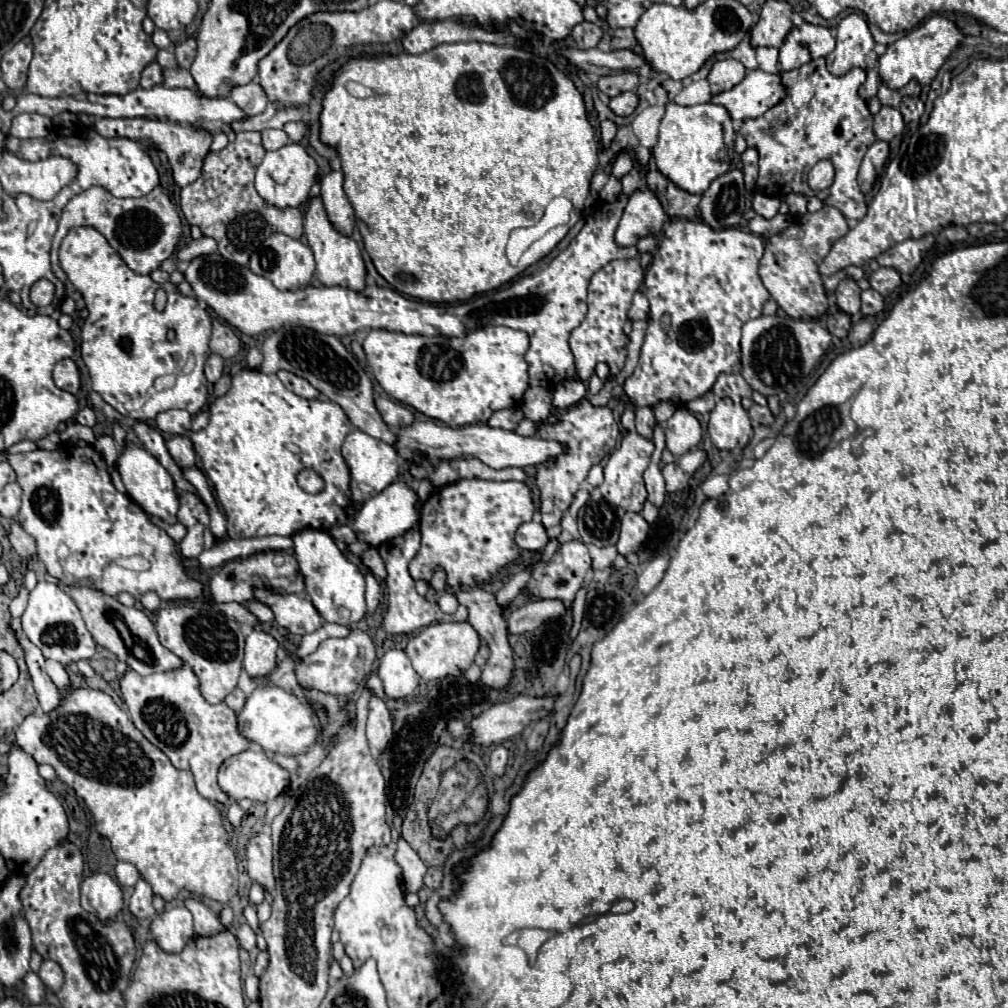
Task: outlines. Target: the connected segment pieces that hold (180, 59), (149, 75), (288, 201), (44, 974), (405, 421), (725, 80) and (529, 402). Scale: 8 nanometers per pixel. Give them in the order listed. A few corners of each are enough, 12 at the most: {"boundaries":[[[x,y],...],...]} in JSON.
{"boundaries":[[[195,39],[175,47],[177,63],[187,69],[195,57]],[[151,63],[141,73],[141,87],[151,89],[163,81],[157,63]],[[299,143],[267,151],[257,193],[275,207],[301,207],[317,163]],[[45,959],[39,977],[49,991],[63,985],[63,971],[55,961]],[[377,397],[381,419],[393,429],[411,425],[413,413],[387,397]],[[721,59],[711,67],[707,81],[717,95],[745,77],[737,59]],[[529,387],[523,395],[523,413],[541,423],[551,413],[551,391]]]}

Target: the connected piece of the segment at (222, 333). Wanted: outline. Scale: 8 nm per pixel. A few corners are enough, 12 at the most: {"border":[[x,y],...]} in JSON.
{"border":[[215,319],[209,347],[223,359],[239,353],[239,339]]}

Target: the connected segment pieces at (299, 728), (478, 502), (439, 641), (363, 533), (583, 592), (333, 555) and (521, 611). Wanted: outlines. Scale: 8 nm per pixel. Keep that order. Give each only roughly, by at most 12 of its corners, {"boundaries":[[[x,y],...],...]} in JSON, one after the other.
{"boundaries":[[[275,685],[237,713],[243,737],[301,755],[317,739],[311,705]],[[461,479],[421,507],[415,581],[455,591],[519,555],[529,487]],[[433,623],[405,653],[421,679],[461,675],[479,649],[467,623]],[[391,483],[353,521],[357,539],[379,547],[419,523],[419,497]],[[581,588],[572,603],[573,626],[569,632],[576,638],[585,613],[587,589]],[[293,537],[305,593],[319,615],[353,625],[365,579],[333,537]],[[529,601],[507,615],[511,635],[565,613],[561,601]]]}

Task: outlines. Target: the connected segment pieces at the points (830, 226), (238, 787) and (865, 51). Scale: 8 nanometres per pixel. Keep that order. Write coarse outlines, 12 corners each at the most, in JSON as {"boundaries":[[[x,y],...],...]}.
{"boundaries":[[[835,207],[765,241],[759,277],[793,319],[829,309],[819,263],[849,231]],[[261,749],[219,767],[233,799],[267,803],[289,795],[289,773]],[[847,15],[837,25],[837,47],[827,71],[873,69],[877,53],[865,19]]]}

